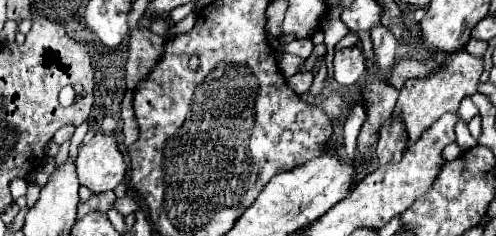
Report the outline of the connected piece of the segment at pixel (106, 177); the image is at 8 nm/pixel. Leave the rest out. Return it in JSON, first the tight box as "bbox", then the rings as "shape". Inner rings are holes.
{"bbox":[76,133,126,193],"shape":[[[96,133],[80,147],[76,171],[80,185],[88,187],[92,193],[116,189],[126,175],[126,161],[118,151],[116,139],[110,133]]]}

